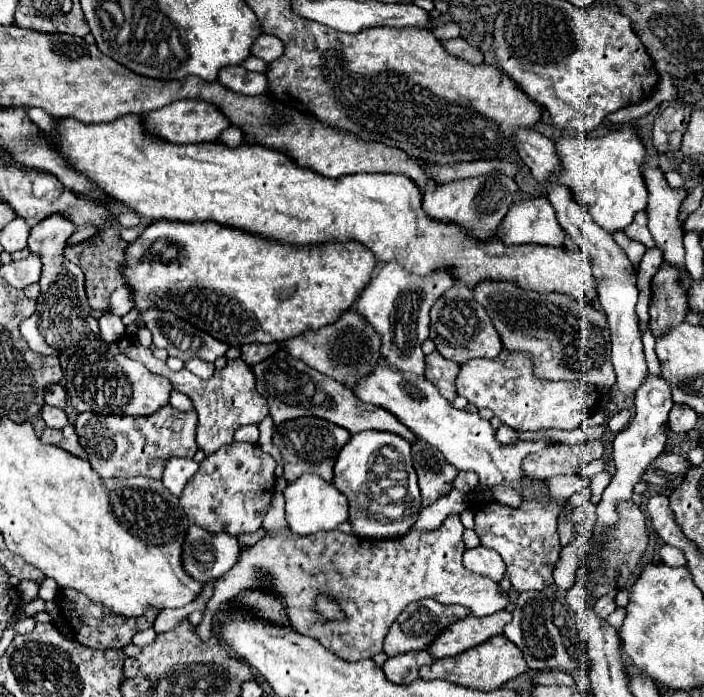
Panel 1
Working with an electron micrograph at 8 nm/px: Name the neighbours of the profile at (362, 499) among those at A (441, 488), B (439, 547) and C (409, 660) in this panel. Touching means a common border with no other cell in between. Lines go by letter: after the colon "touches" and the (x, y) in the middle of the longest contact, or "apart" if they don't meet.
A: touches (416, 476)
B: touches (383, 538)
C: apart

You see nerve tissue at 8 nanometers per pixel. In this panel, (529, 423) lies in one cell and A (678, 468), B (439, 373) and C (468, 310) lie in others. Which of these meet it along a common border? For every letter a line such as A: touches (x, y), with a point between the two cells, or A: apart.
A: apart
B: touches (454, 381)
C: touches (482, 357)

